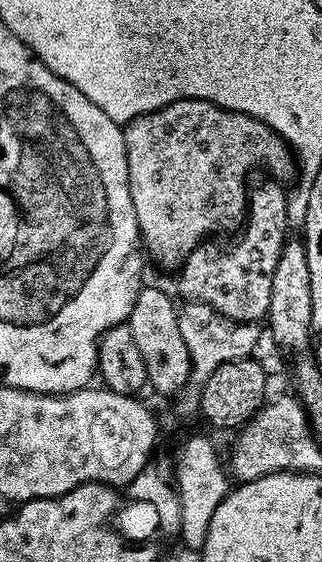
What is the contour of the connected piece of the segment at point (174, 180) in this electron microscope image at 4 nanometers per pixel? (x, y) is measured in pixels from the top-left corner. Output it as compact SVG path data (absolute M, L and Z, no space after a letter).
M180 99L163 109L135 117L124 124L123 130L127 181L143 251L161 267L180 268L200 243L213 237L216 231L236 228L244 220L247 214L245 182L256 167L266 167L273 175L289 175L295 171L295 156L289 144L267 124L238 111L224 111L205 99Z

